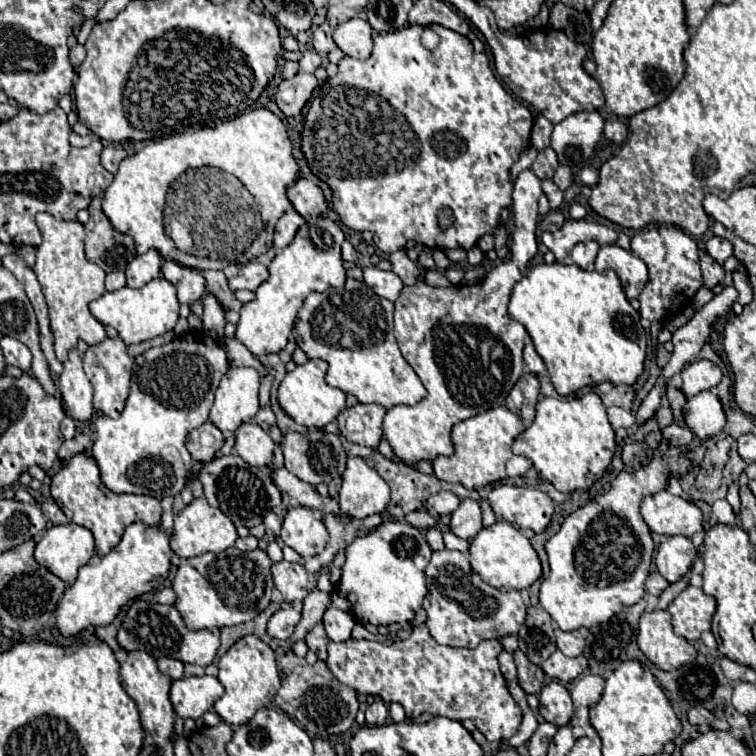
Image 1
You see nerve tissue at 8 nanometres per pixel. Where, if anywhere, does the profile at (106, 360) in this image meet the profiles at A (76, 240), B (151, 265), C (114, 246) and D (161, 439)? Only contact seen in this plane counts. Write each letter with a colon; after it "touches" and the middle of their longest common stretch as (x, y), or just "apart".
A: touches (99, 343)
B: apart
C: apart
D: touches (125, 399)

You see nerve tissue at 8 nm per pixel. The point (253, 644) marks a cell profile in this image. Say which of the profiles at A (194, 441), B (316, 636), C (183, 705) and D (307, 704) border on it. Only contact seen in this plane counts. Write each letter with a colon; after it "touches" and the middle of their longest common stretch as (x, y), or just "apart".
A: apart
B: apart
C: touches (223, 691)
D: touches (279, 678)

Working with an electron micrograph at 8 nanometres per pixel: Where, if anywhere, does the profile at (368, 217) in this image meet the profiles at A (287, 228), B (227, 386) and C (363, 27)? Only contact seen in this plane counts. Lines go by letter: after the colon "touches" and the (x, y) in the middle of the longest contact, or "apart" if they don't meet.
A: apart
B: apart
C: touches (368, 56)

